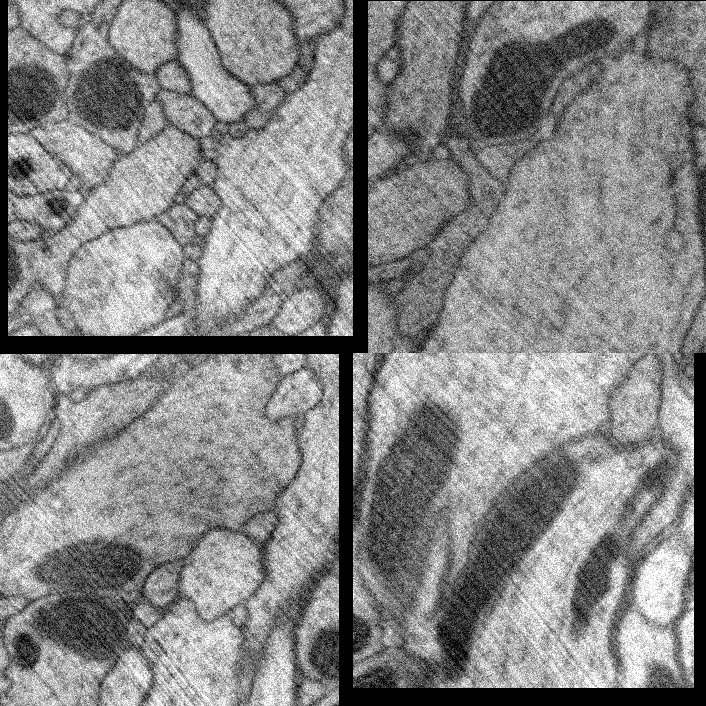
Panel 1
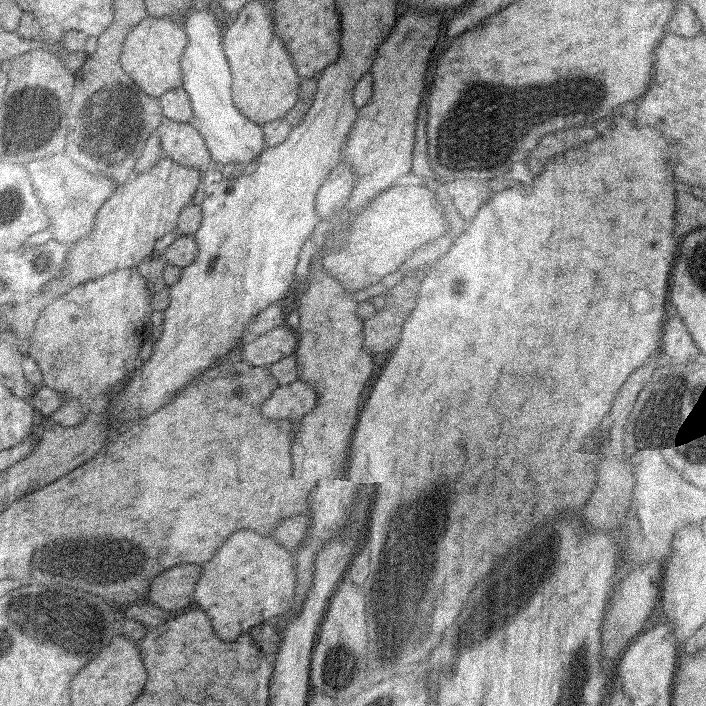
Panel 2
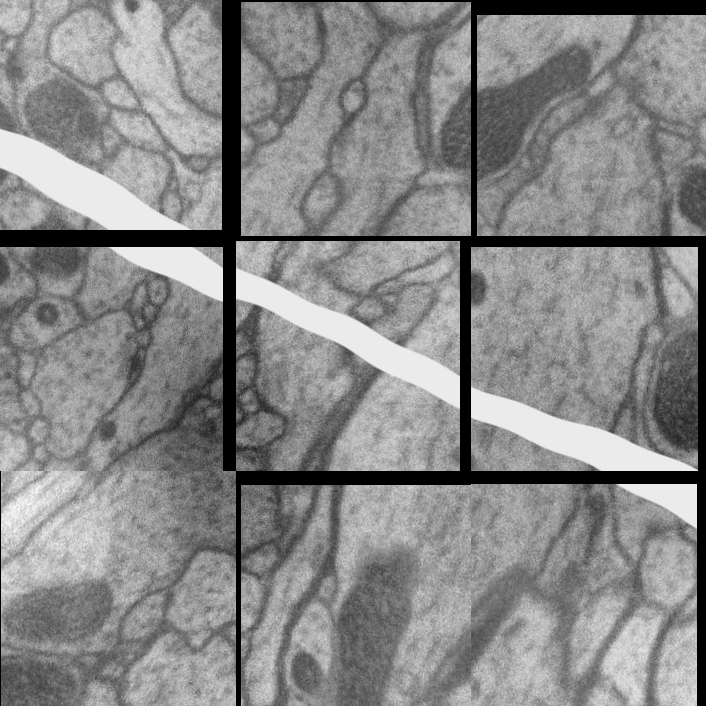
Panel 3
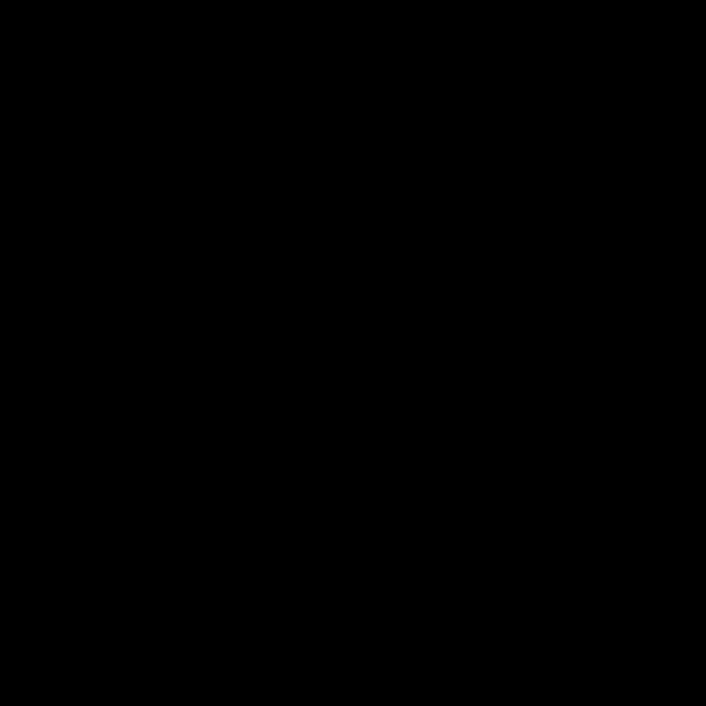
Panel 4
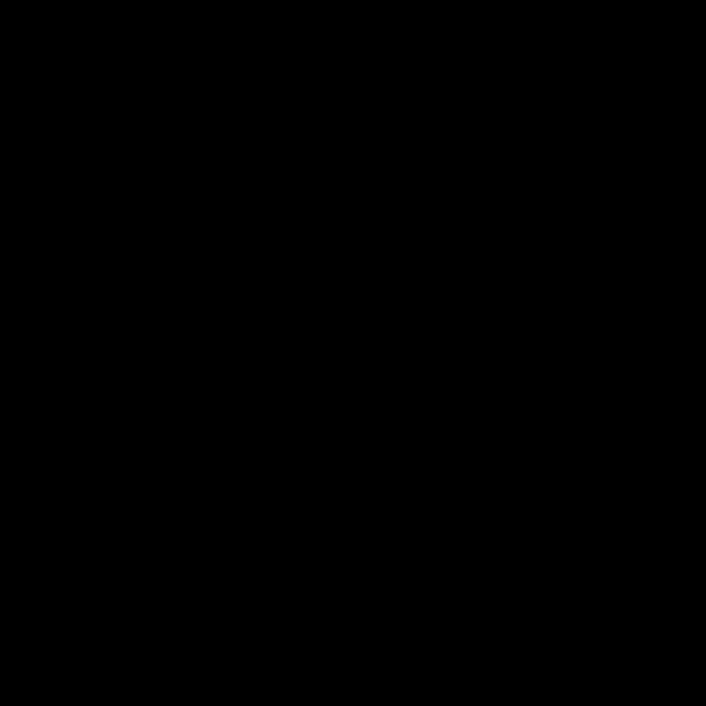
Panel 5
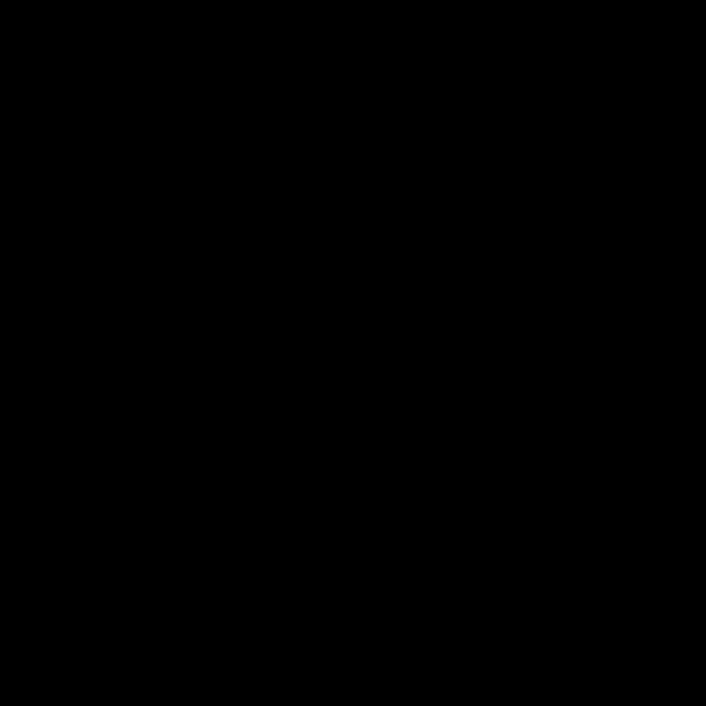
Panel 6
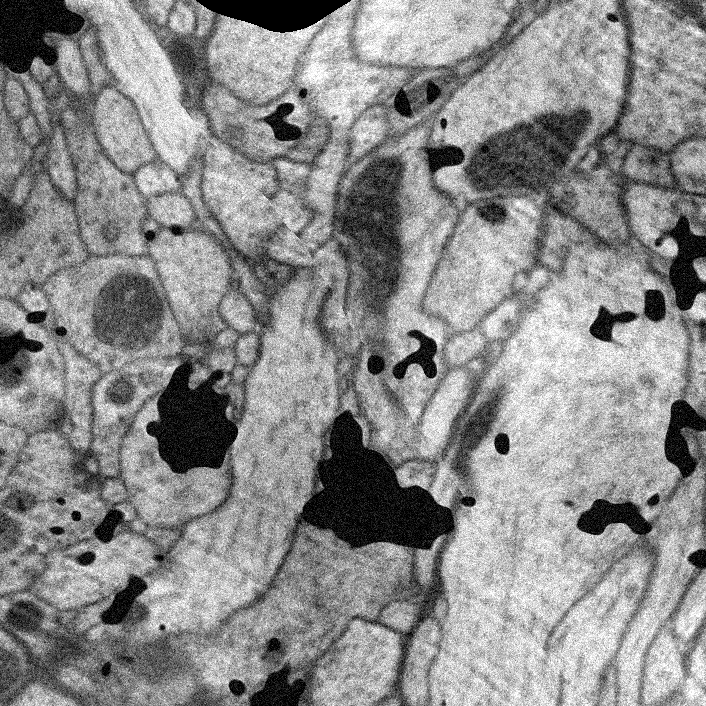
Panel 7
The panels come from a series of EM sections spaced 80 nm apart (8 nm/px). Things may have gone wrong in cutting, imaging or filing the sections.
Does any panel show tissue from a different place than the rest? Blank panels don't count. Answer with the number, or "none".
none

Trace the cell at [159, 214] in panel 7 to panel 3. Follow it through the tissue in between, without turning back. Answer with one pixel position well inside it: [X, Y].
[136, 128]

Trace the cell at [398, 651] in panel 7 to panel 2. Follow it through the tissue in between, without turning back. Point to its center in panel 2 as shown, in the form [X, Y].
[254, 582]

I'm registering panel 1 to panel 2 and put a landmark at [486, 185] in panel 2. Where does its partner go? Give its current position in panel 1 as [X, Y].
[517, 151]

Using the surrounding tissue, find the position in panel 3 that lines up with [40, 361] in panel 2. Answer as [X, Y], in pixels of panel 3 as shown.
[43, 392]

